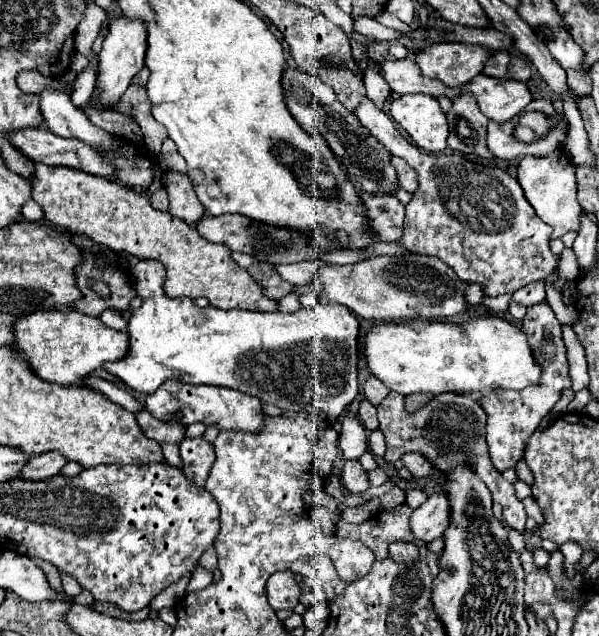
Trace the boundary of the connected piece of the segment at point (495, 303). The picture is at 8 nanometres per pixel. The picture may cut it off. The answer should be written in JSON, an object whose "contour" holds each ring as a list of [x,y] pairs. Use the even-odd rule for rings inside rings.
{"contour":[[[500,295],[500,297],[484,297],[482,299],[482,307],[486,307],[490,313],[504,313],[508,309],[508,299],[510,295]]]}

